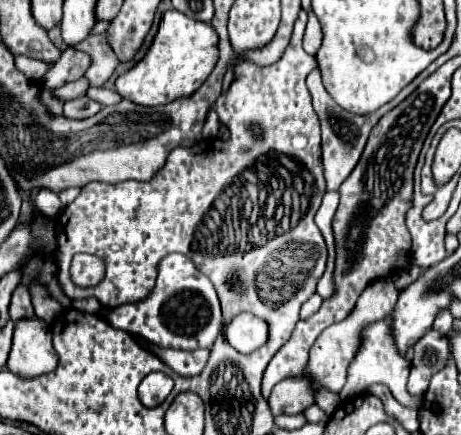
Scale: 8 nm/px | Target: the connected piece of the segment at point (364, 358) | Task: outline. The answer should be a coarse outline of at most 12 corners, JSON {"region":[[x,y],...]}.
{"region":[[392,325],[366,327],[339,394],[350,398],[374,383],[400,405],[418,409],[406,391],[410,363],[398,353]]}

